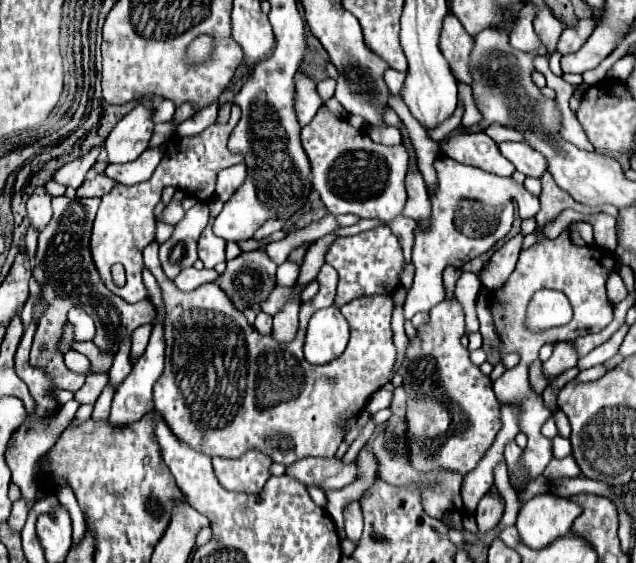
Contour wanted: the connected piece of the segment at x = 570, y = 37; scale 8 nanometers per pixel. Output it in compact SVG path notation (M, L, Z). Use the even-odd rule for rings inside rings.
M571 26L571 28L563 30L563 34L561 34L559 42L557 42L557 52L565 56L565 54L571 54L571 52L577 52L581 48L581 44L583 42L581 42L577 30Z

